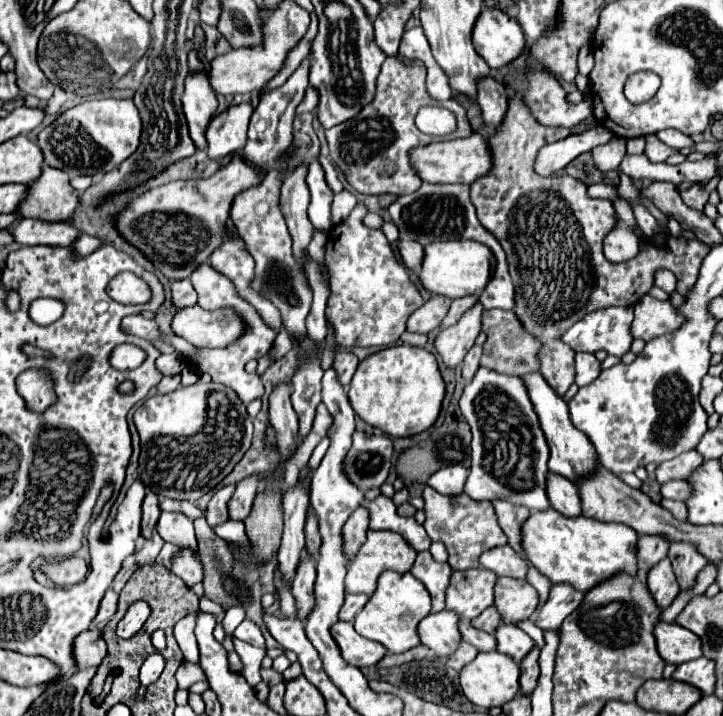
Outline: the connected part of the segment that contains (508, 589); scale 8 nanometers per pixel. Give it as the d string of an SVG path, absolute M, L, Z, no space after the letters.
M497 578L495 584L495 606L505 624L515 624L519 620L531 618L537 608L537 592L527 580L517 578Z

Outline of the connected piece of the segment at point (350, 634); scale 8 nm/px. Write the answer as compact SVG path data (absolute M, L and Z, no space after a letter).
M341 620L335 622L331 626L331 636L335 638L335 642L341 650L343 660L357 668L373 666L387 654L385 646L359 636L353 628L353 622L341 622Z

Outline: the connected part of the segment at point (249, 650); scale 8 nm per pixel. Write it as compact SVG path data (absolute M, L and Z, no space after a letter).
M233 638L233 644L235 644L235 652L241 656L241 662L243 662L243 678L255 688L259 682L261 682L261 674L259 674L259 668L261 668L261 660L265 658L265 650L261 648L253 648L237 638Z

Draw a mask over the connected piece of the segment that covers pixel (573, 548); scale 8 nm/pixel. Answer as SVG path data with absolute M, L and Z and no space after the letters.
M553 508L531 514L523 524L523 548L533 566L553 584L571 584L583 594L619 572L635 576L637 540L639 534L629 526L599 522L585 516L567 518Z

